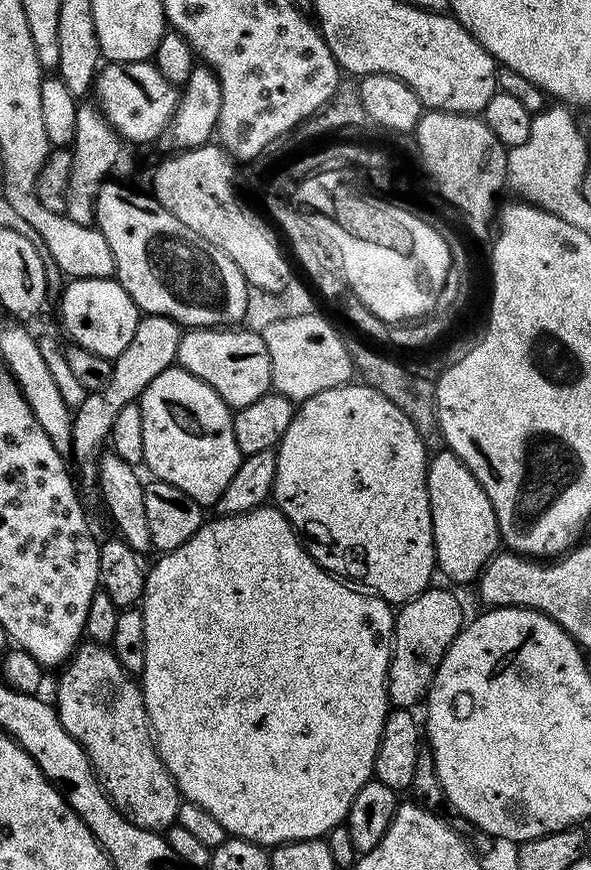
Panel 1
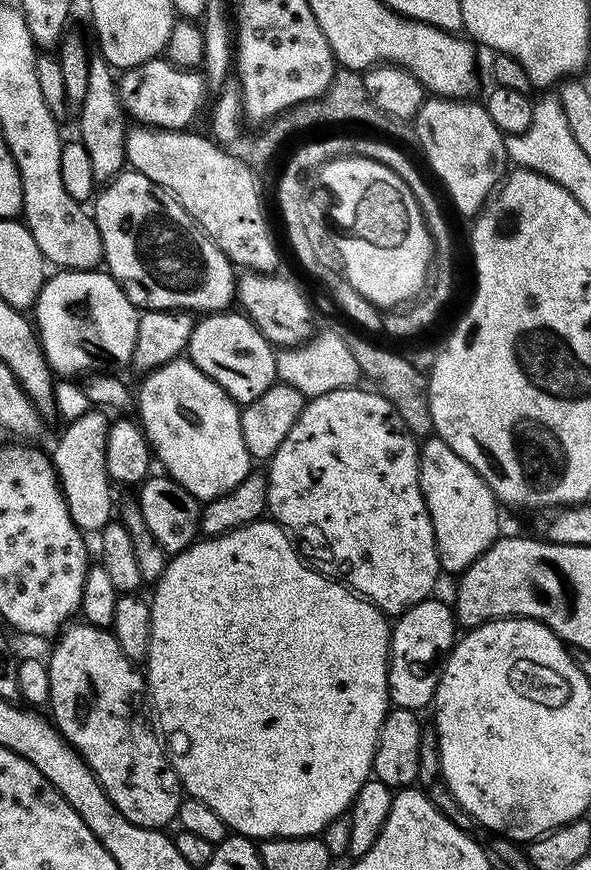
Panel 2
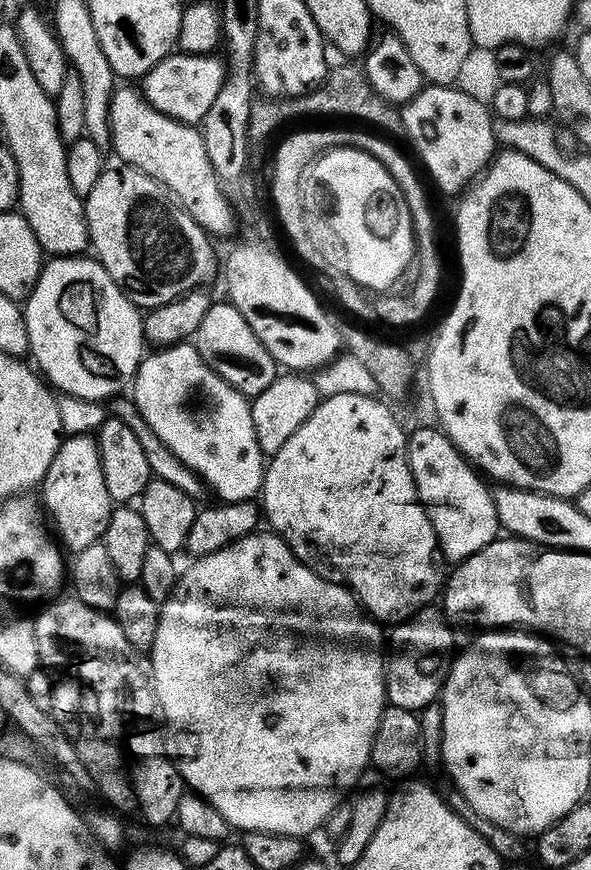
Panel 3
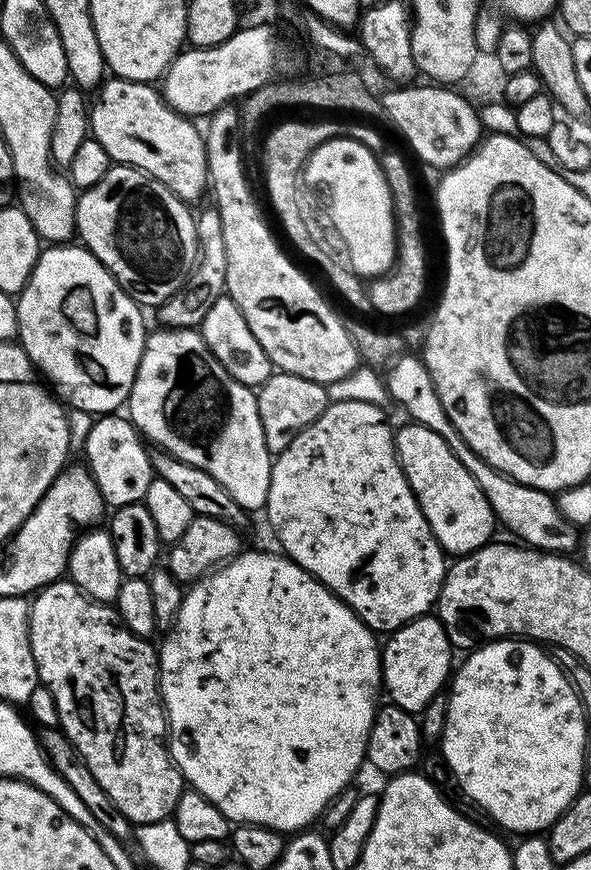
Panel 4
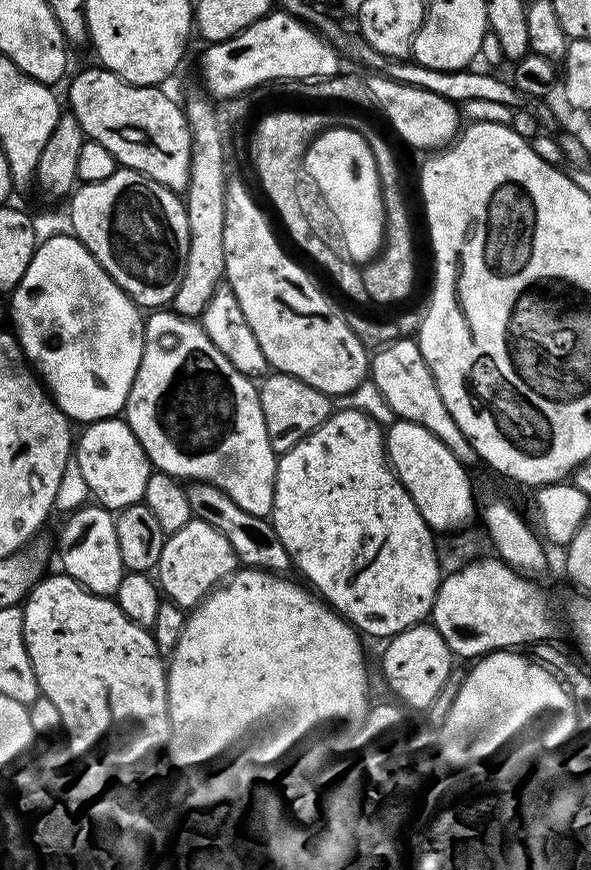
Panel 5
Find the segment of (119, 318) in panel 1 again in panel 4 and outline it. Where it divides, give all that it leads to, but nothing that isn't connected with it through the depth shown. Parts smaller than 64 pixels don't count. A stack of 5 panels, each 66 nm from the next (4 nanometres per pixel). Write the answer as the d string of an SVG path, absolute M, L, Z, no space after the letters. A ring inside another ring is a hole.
M77 244L49 245L45 247L33 268L31 276L27 284L23 287L16 298L19 343L32 360L33 365L47 378L56 384L59 397L71 408L80 409L88 412L93 416L107 415L121 409L126 403L130 390L133 388L133 382L137 373L137 368L141 362L141 355L144 352L144 344L147 340L148 326L144 324L143 309L136 301L130 299L127 292L116 279L106 270L104 266L96 258L91 251L83 245Z

